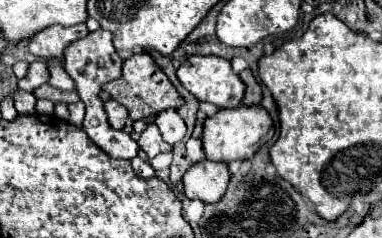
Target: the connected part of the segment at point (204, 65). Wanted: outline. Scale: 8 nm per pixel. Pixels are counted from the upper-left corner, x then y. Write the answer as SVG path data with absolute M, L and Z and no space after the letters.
M193 55L177 69L177 77L199 101L209 101L219 109L239 107L245 95L245 83L223 57Z

